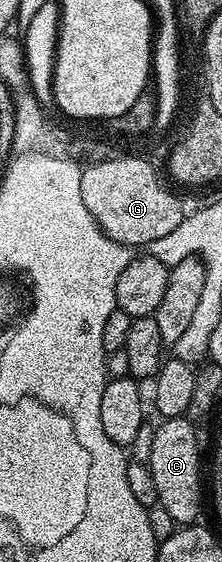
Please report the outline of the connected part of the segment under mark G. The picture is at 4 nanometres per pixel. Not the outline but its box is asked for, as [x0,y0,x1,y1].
[80,154,184,246]

